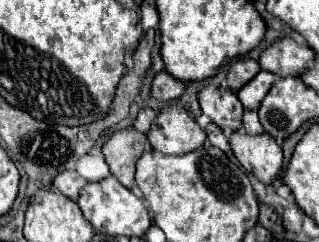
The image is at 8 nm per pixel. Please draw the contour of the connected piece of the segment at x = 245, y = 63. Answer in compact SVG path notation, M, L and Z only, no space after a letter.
M245 58L245 60L233 60L229 64L229 72L227 72L227 84L233 92L237 92L243 84L247 84L247 80L251 80L257 72L259 72L259 62Z

